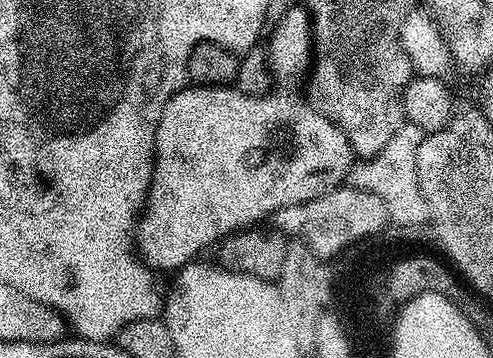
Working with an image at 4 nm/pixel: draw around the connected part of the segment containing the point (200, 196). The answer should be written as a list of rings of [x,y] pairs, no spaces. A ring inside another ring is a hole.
[[[187,86],[175,96],[168,98],[162,107],[160,122],[156,126],[154,139],[154,173],[150,179],[150,192],[146,203],[138,217],[136,225],[136,252],[143,264],[159,273],[170,272],[182,268],[186,264],[197,261],[198,256],[209,244],[222,240],[225,236],[233,237],[251,226],[258,226],[262,219],[273,217],[276,210],[284,210],[284,206],[300,206],[304,202],[312,202],[312,198],[320,198],[320,194],[328,194],[339,187],[346,175],[351,175],[355,167],[356,157],[348,138],[335,126],[331,120],[320,115],[311,108],[305,99],[302,100],[294,92],[286,88],[275,87],[262,96],[249,96],[237,86]]]

